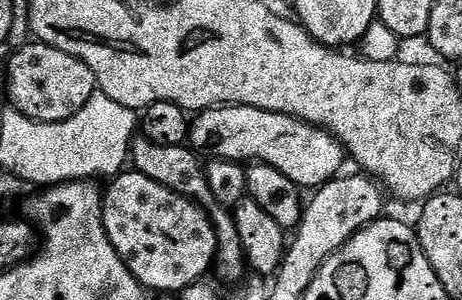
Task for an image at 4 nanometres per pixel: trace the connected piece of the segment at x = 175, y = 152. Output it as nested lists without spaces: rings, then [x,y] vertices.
[[[143,136],[133,139],[132,169],[147,175],[151,180],[155,180],[167,188],[171,188],[171,192],[175,192],[184,198],[190,198],[191,201],[196,202],[197,205],[202,206],[207,211],[209,219],[213,221],[215,236],[217,237],[215,274],[218,274],[225,282],[238,281],[237,283],[240,283],[246,277],[247,263],[241,237],[239,236],[239,228],[235,224],[232,213],[226,207],[217,205],[215,196],[211,192],[211,184],[207,184],[206,167],[203,162],[201,166],[200,161],[202,162],[202,159],[188,145],[155,144],[147,141]]]

